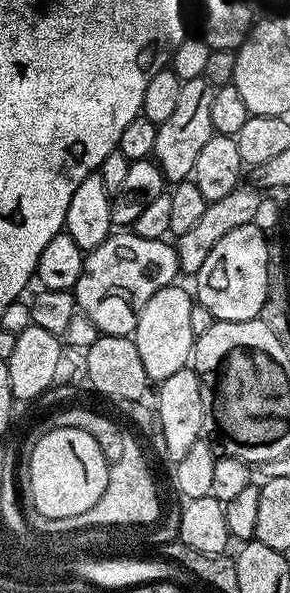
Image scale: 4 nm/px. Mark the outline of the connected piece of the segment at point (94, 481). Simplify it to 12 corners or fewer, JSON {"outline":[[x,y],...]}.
{"outline":[[53,429],[30,452],[40,517],[84,515],[111,462],[79,429]]}

